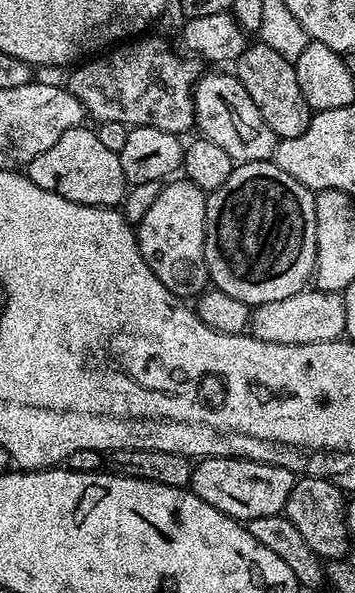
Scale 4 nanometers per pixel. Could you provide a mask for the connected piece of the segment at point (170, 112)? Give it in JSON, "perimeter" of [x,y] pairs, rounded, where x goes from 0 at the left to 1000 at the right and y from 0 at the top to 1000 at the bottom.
{"perimeter":[[[406,57],[392,64],[363,66],[290,91],[239,99],[223,111],[200,116],[186,147],[208,159],[208,165],[220,165],[239,191],[256,201],[262,196],[262,204],[344,206],[377,216],[434,212],[434,219],[468,219],[507,229],[518,223],[544,221],[552,206],[541,153],[552,150],[552,138],[569,126],[569,108],[538,93],[510,91],[504,86],[496,89],[456,62],[428,59]]]}

